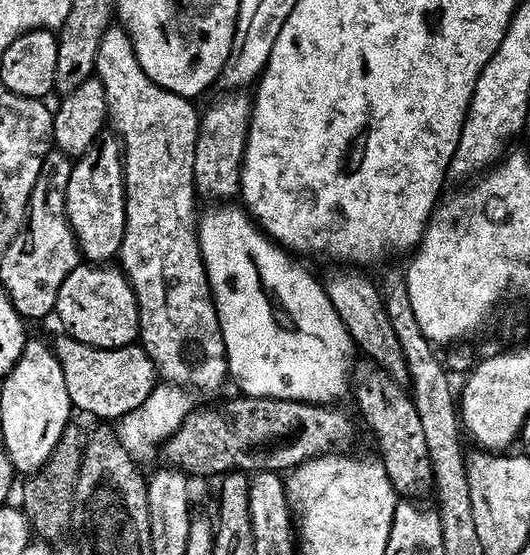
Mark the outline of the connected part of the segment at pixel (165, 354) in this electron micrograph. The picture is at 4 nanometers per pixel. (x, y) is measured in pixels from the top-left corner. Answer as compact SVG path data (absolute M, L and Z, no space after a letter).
M110 26L102 34L102 42L98 42L98 58L96 59L95 79L102 82L106 90L106 102L108 103L108 120L114 129L115 135L119 136L122 145L122 159L124 161L124 209L126 210L126 226L124 227L124 237L118 257L119 267L127 276L130 286L136 295L136 301L140 307L140 335L139 343L146 350L146 354L154 362L159 379L170 384L179 384L181 387L198 392L216 392L223 386L224 380L229 379L228 359L226 358L226 346L222 342L220 333L220 323L216 317L216 307L212 301L212 291L208 285L208 275L204 269L204 259L200 253L200 237L198 235L198 211L196 212L196 200L198 193L196 190L196 179L194 178L194 146L200 133L201 113L196 112L196 108L191 99L187 96L179 96L162 86L158 86L142 70L138 62L138 54L134 54L132 39L127 36L123 28Z

